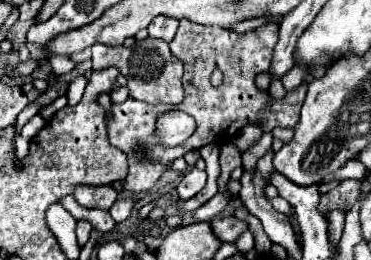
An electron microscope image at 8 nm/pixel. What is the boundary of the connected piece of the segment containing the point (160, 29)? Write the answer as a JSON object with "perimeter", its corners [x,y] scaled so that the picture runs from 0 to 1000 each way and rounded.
{"perimeter":[[[418,65],[418,73],[402,88],[396,119],[402,119],[407,142],[445,150],[445,158],[456,165],[456,158],[472,142],[477,104],[482,104],[482,81],[466,73],[466,65]]]}

